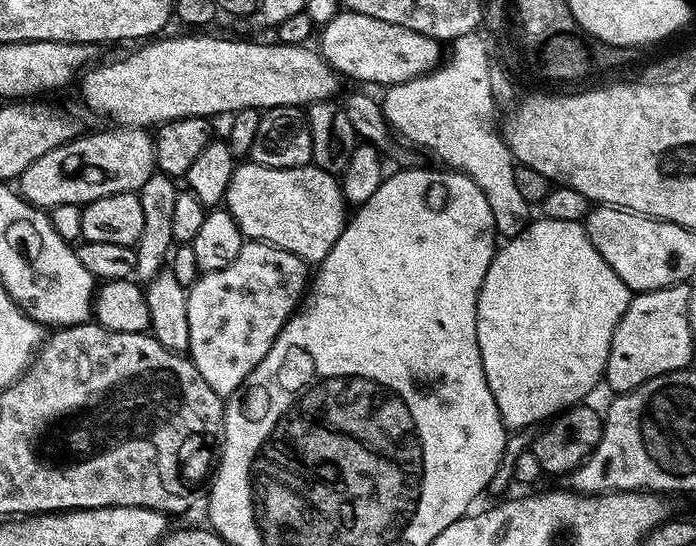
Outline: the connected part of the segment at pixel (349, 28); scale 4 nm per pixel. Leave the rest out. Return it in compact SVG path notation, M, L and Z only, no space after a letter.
M340 10L329 24L323 25L319 29L318 40L319 36L318 51L336 73L352 80L365 80L368 84L404 84L415 76L431 72L442 60L441 41L406 30L406 26L394 26L347 10Z

